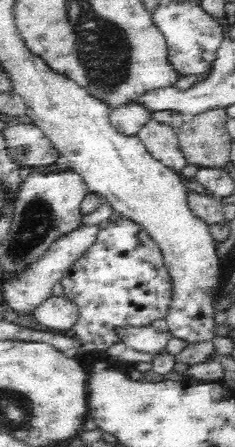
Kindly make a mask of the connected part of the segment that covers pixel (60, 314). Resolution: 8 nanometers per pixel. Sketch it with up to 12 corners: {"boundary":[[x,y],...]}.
{"boundary":[[51,293],[32,310],[40,325],[69,333],[79,307]]}

